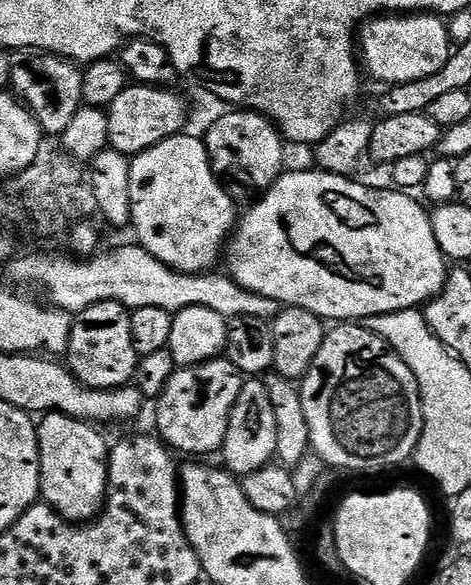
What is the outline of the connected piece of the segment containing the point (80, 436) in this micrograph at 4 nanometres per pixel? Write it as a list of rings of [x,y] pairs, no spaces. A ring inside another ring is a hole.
[[[46,413],[39,418],[36,426],[36,438],[40,444],[40,491],[43,500],[51,505],[60,516],[73,523],[84,523],[95,518],[103,510],[106,504],[106,494],[108,491],[108,454],[110,452],[109,442],[104,442],[104,437],[99,433],[99,428],[93,427],[87,421],[78,421],[75,417],[68,417],[64,413]]]

